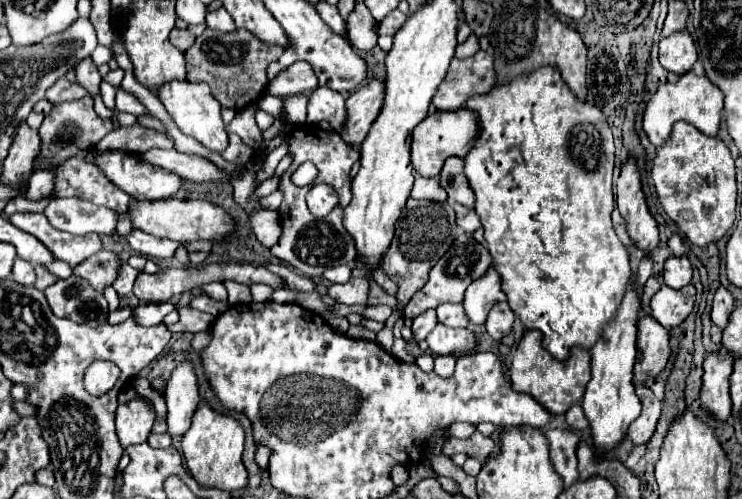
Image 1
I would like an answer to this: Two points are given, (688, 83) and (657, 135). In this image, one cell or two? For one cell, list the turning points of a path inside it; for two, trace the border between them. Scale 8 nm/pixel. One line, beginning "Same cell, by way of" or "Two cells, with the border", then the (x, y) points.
Same cell, by way of (652, 133)

